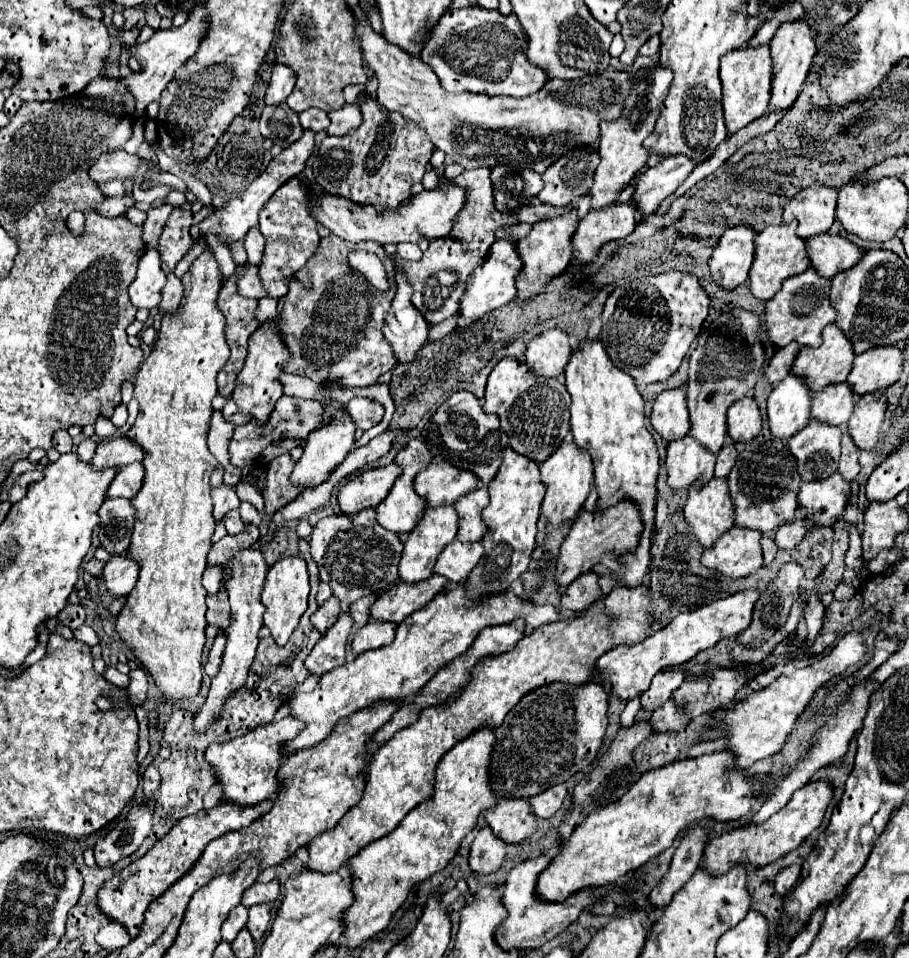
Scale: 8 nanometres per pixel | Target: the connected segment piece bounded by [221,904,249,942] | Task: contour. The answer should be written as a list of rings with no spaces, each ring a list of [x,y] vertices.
[[[241,904],[235,906],[235,908],[229,912],[229,916],[227,916],[227,920],[225,920],[223,928],[221,928],[223,940],[225,940],[225,942],[233,942],[235,936],[247,926],[247,918],[249,918],[247,908],[241,906]]]

